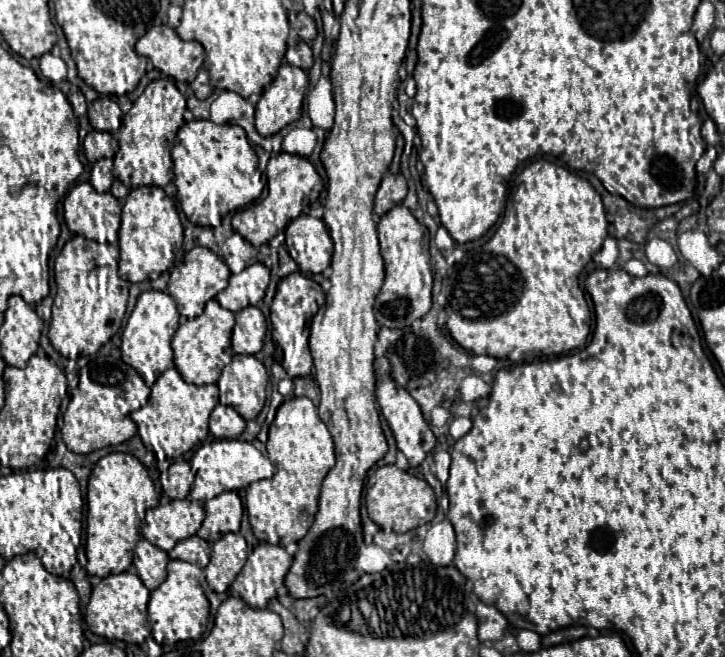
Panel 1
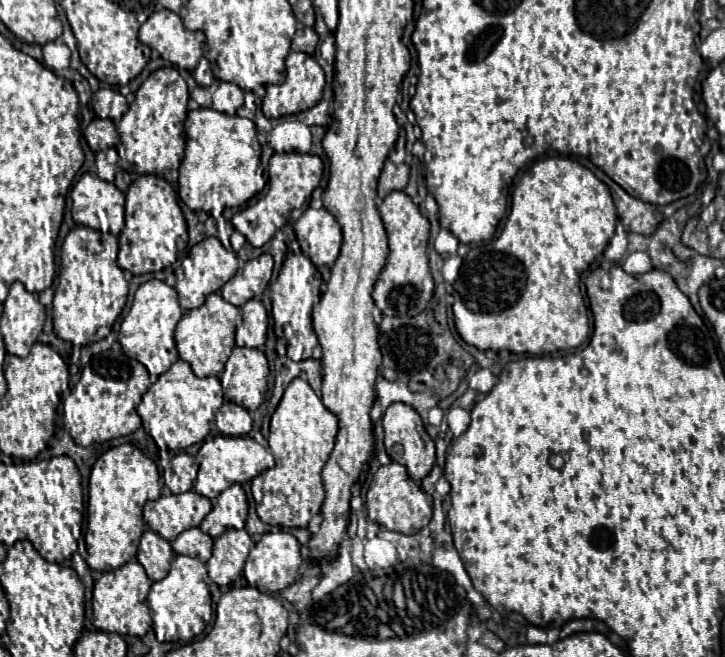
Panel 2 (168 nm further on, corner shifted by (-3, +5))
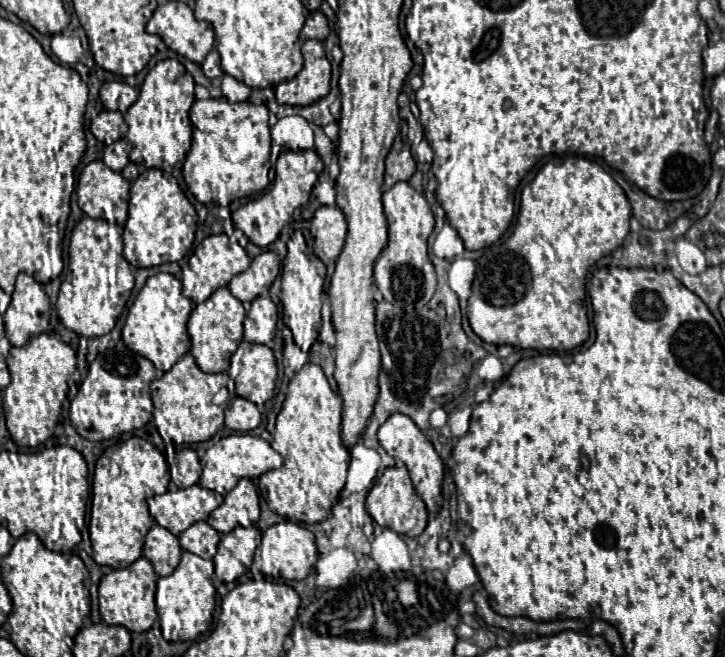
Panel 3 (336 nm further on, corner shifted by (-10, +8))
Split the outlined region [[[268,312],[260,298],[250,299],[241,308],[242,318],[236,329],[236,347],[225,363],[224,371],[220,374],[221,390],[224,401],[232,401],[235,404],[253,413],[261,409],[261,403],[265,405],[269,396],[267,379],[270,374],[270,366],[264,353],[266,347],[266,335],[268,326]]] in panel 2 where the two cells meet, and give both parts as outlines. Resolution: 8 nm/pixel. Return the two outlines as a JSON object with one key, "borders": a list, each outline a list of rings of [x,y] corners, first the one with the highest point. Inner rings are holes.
{"borders":[[[[260,298],[250,299],[242,305],[242,318],[236,329],[236,346],[264,350],[268,333],[267,313]]],[[[234,347],[225,363],[224,371],[219,376],[224,401],[232,401],[251,413],[261,409],[261,406],[259,406],[261,403],[264,405],[267,403],[269,396],[267,379],[269,378],[271,365],[268,364],[265,354],[262,349]]]]}

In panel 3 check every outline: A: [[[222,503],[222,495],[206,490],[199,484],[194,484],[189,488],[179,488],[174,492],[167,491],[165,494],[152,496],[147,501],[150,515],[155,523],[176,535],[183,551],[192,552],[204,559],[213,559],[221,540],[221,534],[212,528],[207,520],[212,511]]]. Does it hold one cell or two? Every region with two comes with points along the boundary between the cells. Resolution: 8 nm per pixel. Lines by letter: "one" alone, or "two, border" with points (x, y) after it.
A: two, border (206, 521), (195, 521), (177, 536)

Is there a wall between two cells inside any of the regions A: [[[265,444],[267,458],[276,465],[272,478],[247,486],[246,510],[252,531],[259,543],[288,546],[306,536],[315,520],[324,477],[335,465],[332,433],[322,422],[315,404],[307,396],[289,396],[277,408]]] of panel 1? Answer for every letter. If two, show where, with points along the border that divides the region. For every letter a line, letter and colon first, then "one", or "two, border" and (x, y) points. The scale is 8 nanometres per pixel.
A: one

